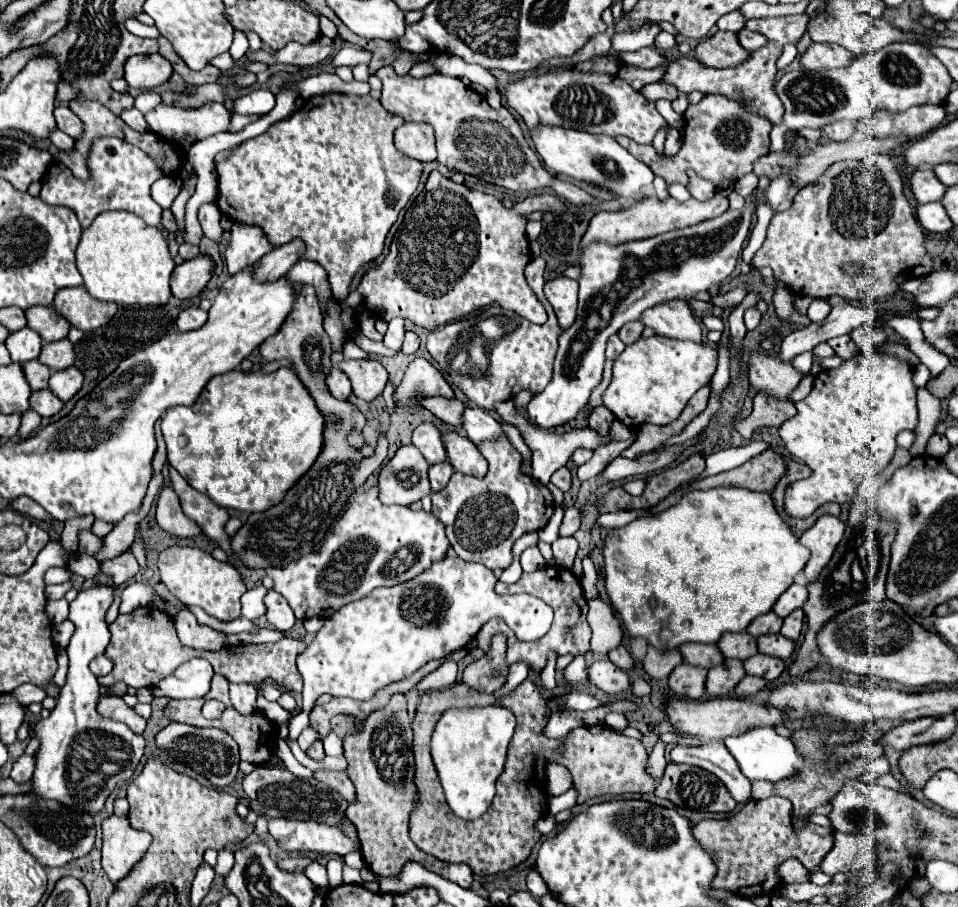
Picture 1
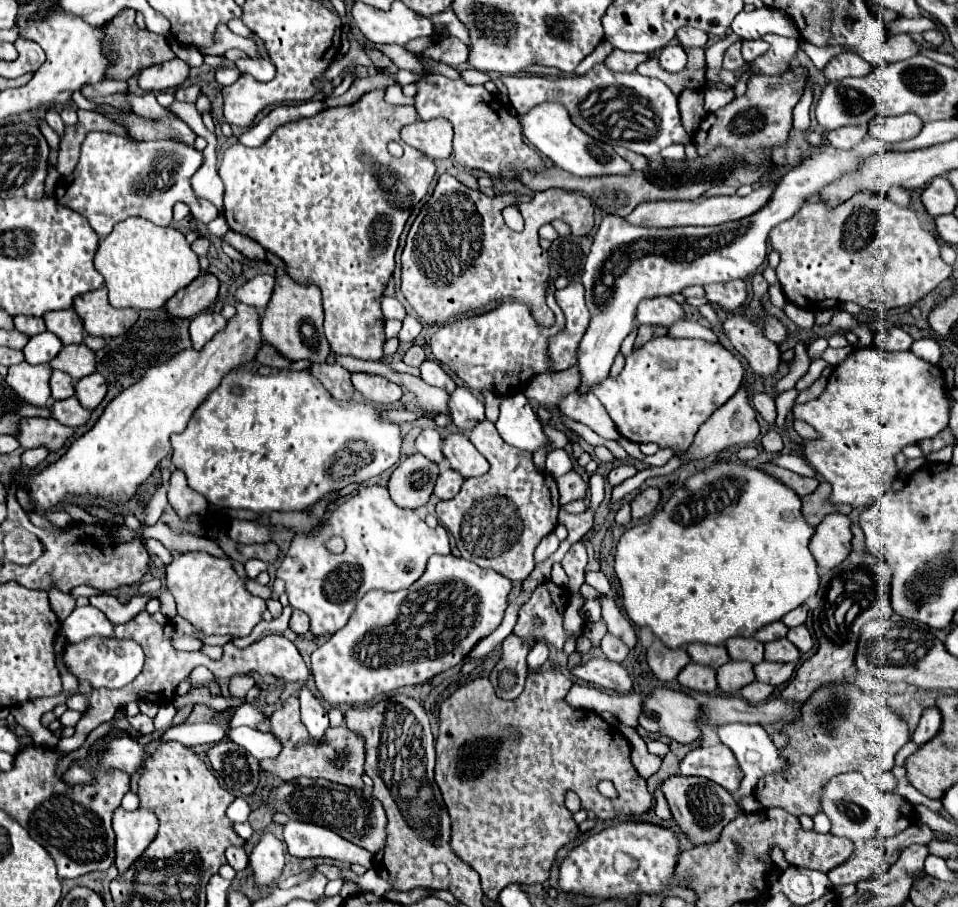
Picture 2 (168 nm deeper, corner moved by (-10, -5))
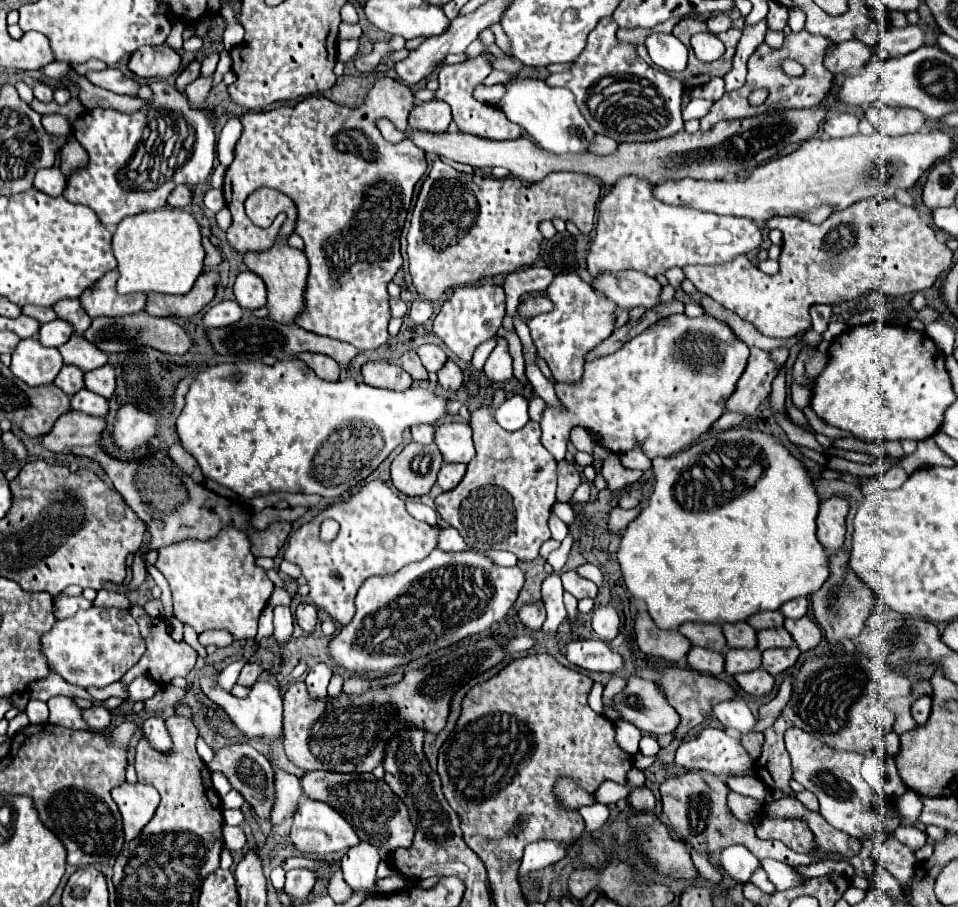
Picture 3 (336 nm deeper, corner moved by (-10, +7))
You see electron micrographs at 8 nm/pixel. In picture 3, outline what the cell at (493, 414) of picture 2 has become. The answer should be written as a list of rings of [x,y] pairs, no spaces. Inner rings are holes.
[[[487,341],[487,343],[483,343],[483,345],[479,345],[479,349],[475,351],[475,355],[473,355],[473,359],[471,359],[471,365],[473,365],[473,369],[475,371],[483,371],[483,365],[489,357],[489,353],[493,351],[493,347],[495,347],[495,341]]]

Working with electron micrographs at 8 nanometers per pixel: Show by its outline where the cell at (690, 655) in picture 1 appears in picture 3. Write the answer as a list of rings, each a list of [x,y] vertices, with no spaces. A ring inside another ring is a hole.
[[[687,623],[679,627],[679,633],[683,633],[693,645],[705,647],[717,653],[727,651],[727,641],[719,625],[699,625],[699,623]]]

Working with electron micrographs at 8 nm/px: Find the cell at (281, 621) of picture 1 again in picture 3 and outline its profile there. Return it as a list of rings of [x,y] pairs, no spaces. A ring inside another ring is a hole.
[[[299,603],[295,609],[295,619],[305,633],[311,633],[317,623],[317,609],[309,603]]]

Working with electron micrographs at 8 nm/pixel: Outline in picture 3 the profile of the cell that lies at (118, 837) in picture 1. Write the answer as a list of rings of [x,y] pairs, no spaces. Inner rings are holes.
[[[119,785],[113,789],[113,801],[117,803],[123,817],[125,843],[133,841],[141,829],[151,821],[159,807],[159,793],[151,785]]]

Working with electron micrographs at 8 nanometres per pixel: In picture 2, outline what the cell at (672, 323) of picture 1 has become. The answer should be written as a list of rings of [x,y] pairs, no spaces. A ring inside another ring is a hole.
[[[651,297],[639,303],[637,315],[639,325],[667,325],[671,327],[675,321],[683,319],[683,309],[671,297]]]

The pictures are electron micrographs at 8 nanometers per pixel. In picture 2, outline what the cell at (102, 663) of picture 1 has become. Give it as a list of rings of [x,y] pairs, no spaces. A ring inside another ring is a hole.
[[[87,637],[87,641],[81,641],[75,649],[73,657],[73,645],[67,643],[63,651],[63,661],[65,667],[69,669],[71,675],[77,677],[77,681],[87,681],[91,683],[93,689],[119,689],[127,683],[131,683],[143,669],[145,653],[139,643],[131,639],[117,639],[117,637]]]

